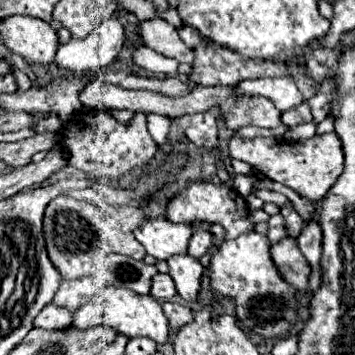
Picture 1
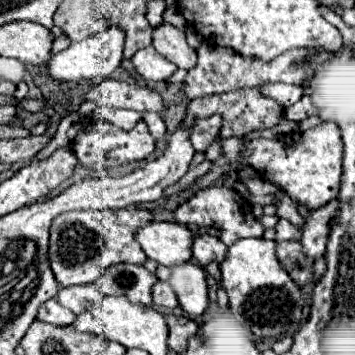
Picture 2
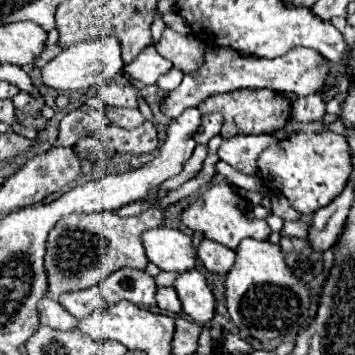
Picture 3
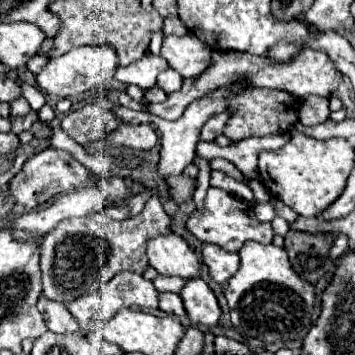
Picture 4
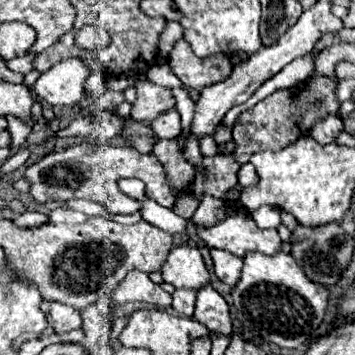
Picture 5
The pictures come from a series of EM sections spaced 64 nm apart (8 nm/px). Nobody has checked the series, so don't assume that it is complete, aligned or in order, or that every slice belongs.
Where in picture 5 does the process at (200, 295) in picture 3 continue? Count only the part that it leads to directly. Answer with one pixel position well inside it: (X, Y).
(212, 312)

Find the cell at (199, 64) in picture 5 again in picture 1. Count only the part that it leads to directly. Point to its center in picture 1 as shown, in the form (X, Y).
(163, 38)

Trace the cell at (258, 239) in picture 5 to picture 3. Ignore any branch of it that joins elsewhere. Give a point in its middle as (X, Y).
(221, 215)

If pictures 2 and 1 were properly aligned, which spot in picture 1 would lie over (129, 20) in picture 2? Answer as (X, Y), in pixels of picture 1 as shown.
(123, 22)

